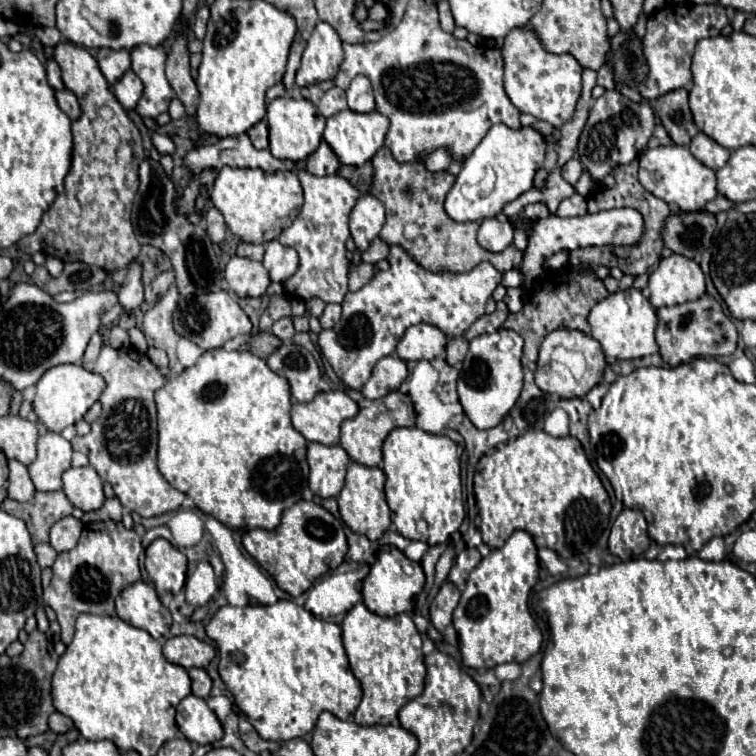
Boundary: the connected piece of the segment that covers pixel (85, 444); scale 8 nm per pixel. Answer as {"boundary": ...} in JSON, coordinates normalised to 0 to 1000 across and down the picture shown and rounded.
{"boundary":[[[144,455],[134,460],[134,471],[128,474],[123,492],[136,497],[139,503],[139,516],[134,519],[134,550],[120,561],[120,571],[112,577],[99,577],[94,582],[97,595],[112,598],[118,606],[118,614],[128,622],[128,627],[134,630],[134,635],[144,638],[149,643],[152,656],[157,659],[157,664],[163,667],[165,675],[171,677],[181,677],[184,683],[200,685],[200,683],[210,683],[226,675],[234,675],[245,659],[242,651],[231,648],[210,624],[208,619],[208,545],[205,545],[205,516],[213,513],[218,508],[216,495],[210,492],[210,487],[187,466],[171,460],[147,460]]]}

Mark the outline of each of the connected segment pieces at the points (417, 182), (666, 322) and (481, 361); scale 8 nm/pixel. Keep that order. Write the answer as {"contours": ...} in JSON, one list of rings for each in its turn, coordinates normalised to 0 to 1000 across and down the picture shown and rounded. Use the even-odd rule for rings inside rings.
{"contours":[[[[509,193],[496,204],[493,222],[496,222],[496,230],[493,230],[491,257],[496,257],[509,270],[509,278],[512,278],[512,288],[509,288],[509,296],[504,304],[507,320],[533,325],[562,357],[573,357],[573,360],[581,360],[581,357],[620,360],[634,347],[647,347],[647,344],[652,344],[652,352],[660,360],[671,360],[679,352],[687,354],[692,333],[685,331],[680,323],[660,336],[655,336],[655,333],[649,336],[634,325],[628,294],[607,296],[607,294],[597,294],[597,288],[591,288],[591,283],[586,278],[586,262],[589,262],[591,251],[597,251],[602,233],[597,233],[594,228],[567,228],[567,225],[562,225],[560,214],[528,217],[528,214],[522,214],[522,209],[517,206],[517,201]],[[541,294],[546,294],[557,302],[557,310],[549,317],[538,317],[533,312],[533,299]]],[[[930,389],[925,397],[906,399],[898,405],[872,407],[869,421],[872,426],[866,444],[872,455],[872,468],[885,484],[898,484],[925,471],[964,471],[975,460],[972,429],[959,418],[951,399],[938,389]]],[[[660,434],[652,442],[636,442],[620,452],[620,463],[604,500],[604,521],[618,553],[634,569],[663,561],[676,537],[684,532],[687,516],[692,511],[689,468],[692,447],[681,437],[671,434]]]]}

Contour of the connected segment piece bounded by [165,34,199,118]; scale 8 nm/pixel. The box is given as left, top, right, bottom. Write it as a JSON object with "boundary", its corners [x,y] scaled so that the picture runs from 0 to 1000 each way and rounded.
{"boundary":[[[234,48],[226,69],[221,74],[221,87],[218,87],[221,106],[226,116],[231,119],[234,130],[242,135],[245,148],[250,156],[258,156],[261,151],[261,138],[263,138],[263,119],[258,114],[258,106],[250,98],[250,69],[247,69],[247,53],[245,48]]]}

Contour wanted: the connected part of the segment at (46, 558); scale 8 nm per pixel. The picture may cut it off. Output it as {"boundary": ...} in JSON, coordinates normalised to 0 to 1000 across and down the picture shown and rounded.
{"boundary":[[[49,720],[46,733],[49,733],[49,743],[54,751],[67,751],[75,738],[75,730],[65,720]]]}

